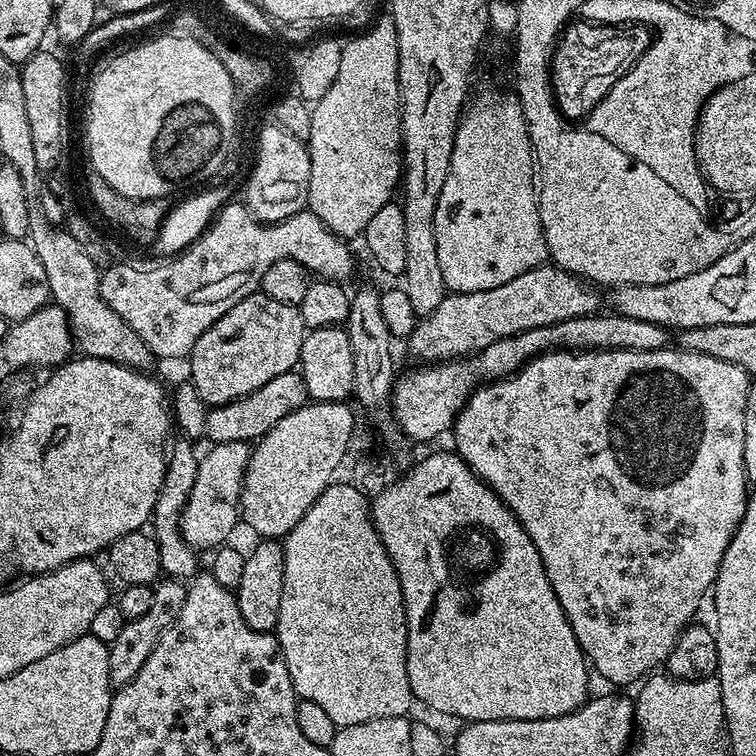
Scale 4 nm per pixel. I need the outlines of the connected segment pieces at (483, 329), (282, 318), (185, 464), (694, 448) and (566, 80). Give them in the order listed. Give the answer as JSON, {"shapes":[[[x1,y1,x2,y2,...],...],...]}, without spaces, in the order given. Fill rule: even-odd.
{"shapes":[[[545,262,502,286,494,286,494,290,445,294,438,302,438,310,423,317,406,338,408,352,420,362,454,360,480,352,502,338,522,334,522,330,534,330,534,326,594,316,601,311,600,296,595,291,599,292,581,277]],[[257,290,226,310,226,314,198,338,190,353,190,381,208,406,229,404,266,386,270,378,293,371,299,365,305,335,297,305,266,298,264,292]],[[187,438,173,439,166,452,168,465,166,474,162,478,162,490,158,490,158,502,152,511,151,527,154,529,154,535,158,542,158,554,162,558,161,573,165,577,191,581,192,577,197,575,196,556,197,549,184,541,180,533,180,515,184,513,186,502,190,498,190,490,194,490,194,482,198,482,198,466,200,465,200,456,195,452,193,441]],[[672,346,662,350,654,350,653,352,635,352,634,350,573,352,571,350,557,350,544,352,542,355,533,358,533,360,529,360,523,368,518,369,512,376,506,376,502,380,481,383,480,387,472,393,472,397,465,402,462,410,456,416,454,425,454,433,456,432,454,451,456,455,464,459,466,466,470,466,470,470,474,470,474,474,478,479,486,481,500,495,502,502,516,515,518,522,526,530,526,534,530,534,530,538,542,558,542,566,546,570,546,578,550,578,550,586,554,586,554,594,558,594,558,602,562,606,562,610,566,614,574,634,578,638,578,646,584,652,589,665,594,669,595,675,597,672,602,679,609,680,612,684,634,683,633,685,635,685,637,682,643,681,649,674,655,673,659,669,656,667,659,664,661,667,667,661,668,655,674,650,677,638,684,633,685,628,695,621,692,619,695,618,696,611,700,608,700,603,703,600,705,603,710,589,716,583,716,575,720,569,722,554,726,554,726,546,742,522,750,491,748,475,742,462,744,415,746,414,746,394,748,393,749,383,750,377,748,373,730,362,722,362,719,358,706,358,706,354,694,354,693,352,677,350]],[[572,22,563,29,561,35,556,37,554,46,552,47,552,57,548,63,546,70,546,78,550,82,549,99,552,99,554,110,558,110,561,117,568,122,584,122,594,110,594,106,603,104,604,100,614,98,616,84,622,82,622,78,634,70,634,66,638,66,638,54,640,50,634,44,618,44,618,42,610,42,602,40,600,46,600,38,602,38,602,28,591,22]]]}

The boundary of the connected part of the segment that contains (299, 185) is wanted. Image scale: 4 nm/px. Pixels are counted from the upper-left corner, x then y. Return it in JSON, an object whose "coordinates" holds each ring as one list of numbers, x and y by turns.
{"coordinates":[[269,124,269,128,260,132,260,141,256,144,256,165,248,176,248,189,243,197,248,211,261,224,276,224,305,211,310,190,310,154,307,143,282,130,279,124]]}

